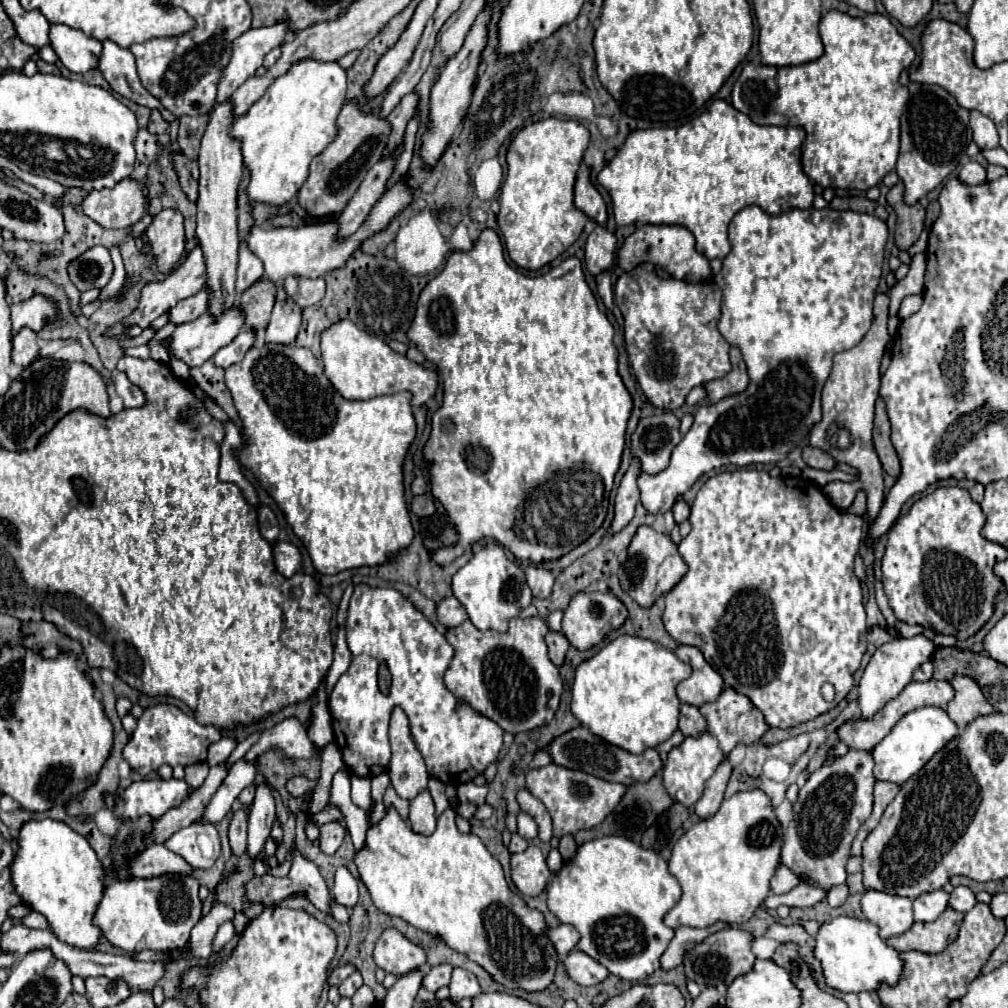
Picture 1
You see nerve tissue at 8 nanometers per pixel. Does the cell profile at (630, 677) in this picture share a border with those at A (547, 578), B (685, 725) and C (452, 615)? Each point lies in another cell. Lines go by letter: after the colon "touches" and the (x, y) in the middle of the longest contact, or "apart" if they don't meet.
A: apart
B: touches (678, 716)
C: apart

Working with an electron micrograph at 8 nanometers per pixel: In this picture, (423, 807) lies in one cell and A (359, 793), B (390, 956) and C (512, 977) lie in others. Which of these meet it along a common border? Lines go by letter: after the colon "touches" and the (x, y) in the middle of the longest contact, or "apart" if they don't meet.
A: apart
B: apart
C: touches (422, 833)

